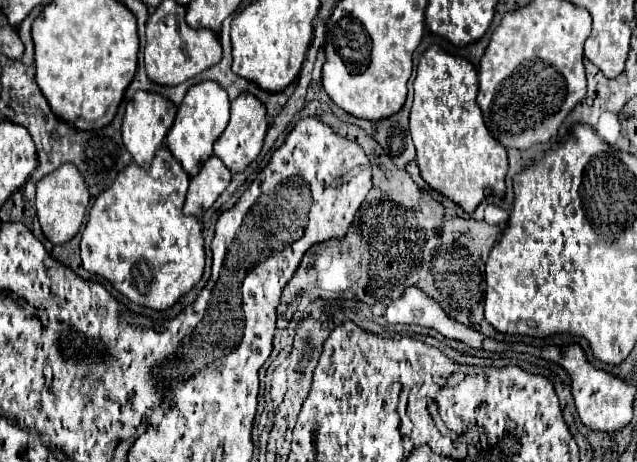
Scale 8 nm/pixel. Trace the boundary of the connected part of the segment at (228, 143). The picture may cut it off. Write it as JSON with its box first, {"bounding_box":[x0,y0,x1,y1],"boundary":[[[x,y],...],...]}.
{"bounding_box":[215,94,267,172],"boundary":[[[239,94],[231,102],[231,120],[229,120],[225,132],[215,142],[215,156],[219,156],[231,172],[243,172],[259,156],[259,152],[263,148],[265,132],[267,132],[265,104],[261,104],[261,100],[255,98],[253,94]]]}

